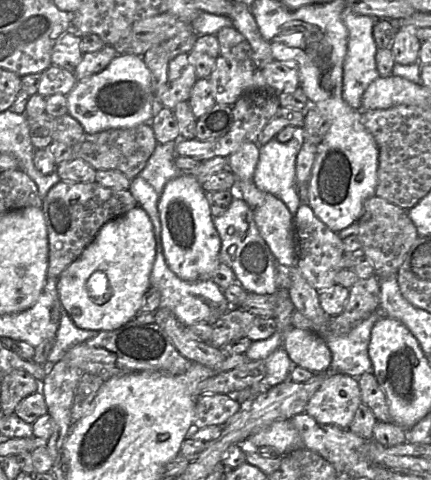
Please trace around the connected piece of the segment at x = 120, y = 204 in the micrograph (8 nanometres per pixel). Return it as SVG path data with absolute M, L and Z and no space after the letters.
M60 181L55 184L43 198L41 206L48 235L48 278L58 277L75 261L106 222L127 213L136 206L138 202L128 189L108 188L95 181Z

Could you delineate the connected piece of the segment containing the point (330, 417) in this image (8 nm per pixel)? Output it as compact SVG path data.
M330 373L309 400L305 413L318 423L348 428L362 403L358 379Z

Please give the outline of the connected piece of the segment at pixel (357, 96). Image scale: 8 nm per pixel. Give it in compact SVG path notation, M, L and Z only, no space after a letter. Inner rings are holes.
M349 3L342 11L342 19L348 30L347 52L343 63L343 99L352 108L363 110L361 100L364 91L380 77L375 61L378 46L373 38L373 25L376 19L353 12Z

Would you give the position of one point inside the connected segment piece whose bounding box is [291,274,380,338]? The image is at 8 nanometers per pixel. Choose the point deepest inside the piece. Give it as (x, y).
(364, 296)

